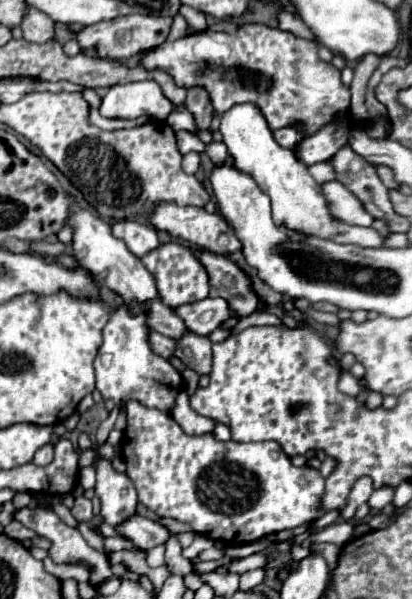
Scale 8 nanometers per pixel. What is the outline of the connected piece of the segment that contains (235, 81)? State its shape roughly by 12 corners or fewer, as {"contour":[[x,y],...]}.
{"contour":[[245,24],[145,52],[139,66],[315,134],[349,110],[315,40]]}

